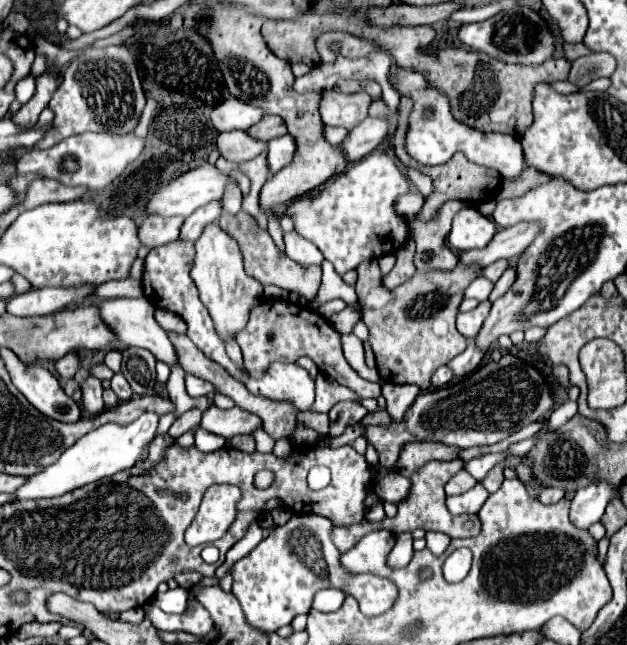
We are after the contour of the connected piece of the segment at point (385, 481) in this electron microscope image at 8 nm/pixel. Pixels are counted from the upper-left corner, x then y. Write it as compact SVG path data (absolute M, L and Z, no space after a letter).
M390 471L374 485L373 491L385 501L398 504L407 497L410 486L408 478Z

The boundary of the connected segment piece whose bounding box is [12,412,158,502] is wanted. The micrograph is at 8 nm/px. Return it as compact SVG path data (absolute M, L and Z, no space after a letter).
M144 412L136 422L128 426L116 426L116 424L106 424L100 426L86 436L82 436L74 446L70 446L58 462L46 466L42 472L36 472L28 476L28 480L12 494L14 500L40 500L40 498L54 498L62 496L66 492L72 492L80 486L86 486L90 482L96 482L100 478L112 476L122 470L134 468L134 464L142 456L142 448L154 440L156 436L156 426L158 426L158 414L156 412Z

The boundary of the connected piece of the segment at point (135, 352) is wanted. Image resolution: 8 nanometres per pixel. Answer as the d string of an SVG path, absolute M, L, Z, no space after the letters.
M144 348L122 350L122 374L134 394L152 394L156 388L156 358Z

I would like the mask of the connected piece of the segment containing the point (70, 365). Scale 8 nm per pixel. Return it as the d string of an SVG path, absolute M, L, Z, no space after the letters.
M76 350L68 352L64 358L60 358L56 362L56 370L58 370L58 374L62 378L74 378L74 374L76 374L78 368L80 368L80 362L78 362L78 352Z

